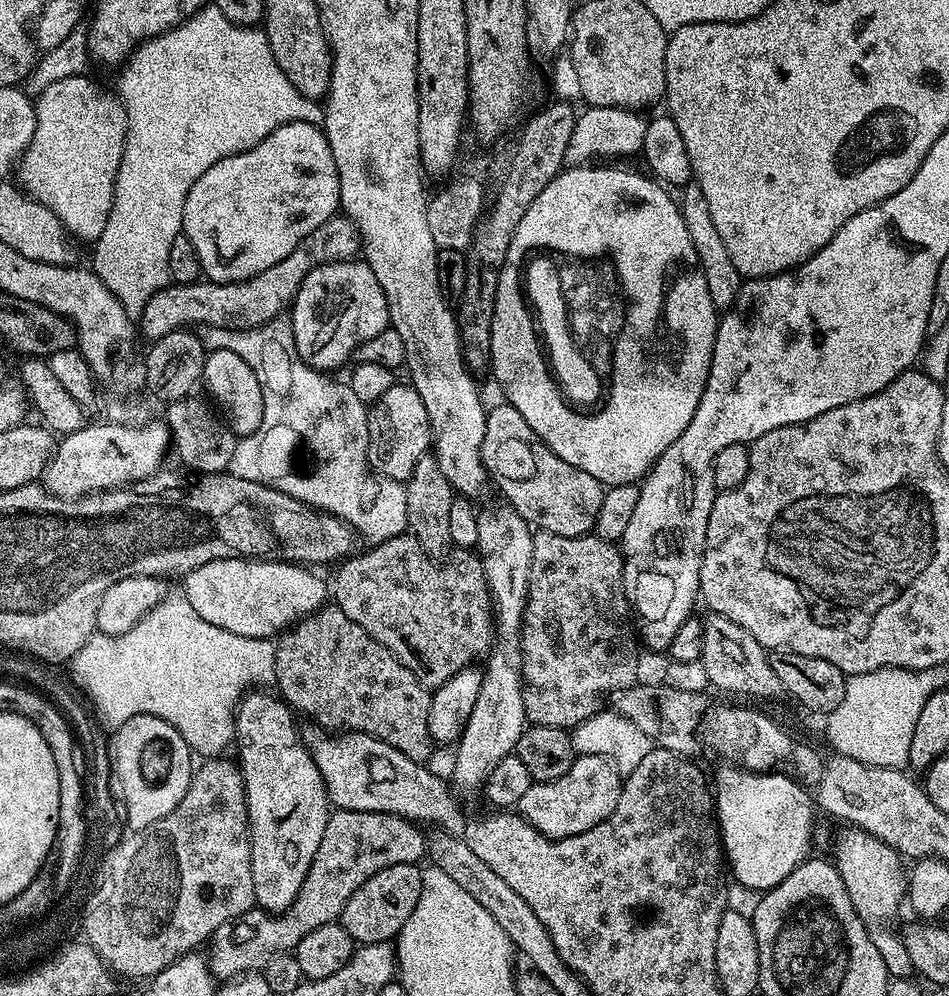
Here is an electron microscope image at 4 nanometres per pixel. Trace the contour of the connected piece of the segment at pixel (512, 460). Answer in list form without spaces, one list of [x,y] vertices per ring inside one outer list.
[[[499,403],[487,409],[486,434],[480,447],[487,479],[500,487],[501,494],[508,499],[507,507],[513,508],[530,526],[563,536],[589,535],[596,527],[605,485],[594,474],[562,462],[530,430],[526,418],[512,404]]]

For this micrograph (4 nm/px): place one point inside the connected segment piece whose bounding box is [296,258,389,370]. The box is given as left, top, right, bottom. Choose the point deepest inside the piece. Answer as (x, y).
(357, 311)

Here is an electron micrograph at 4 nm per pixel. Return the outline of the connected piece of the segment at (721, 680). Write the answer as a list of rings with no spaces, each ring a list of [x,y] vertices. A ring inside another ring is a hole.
[[[709,613],[705,617],[699,663],[704,664],[704,672],[711,684],[732,694],[748,694],[756,698],[782,696],[784,691],[769,664],[767,649],[748,630],[725,616]]]

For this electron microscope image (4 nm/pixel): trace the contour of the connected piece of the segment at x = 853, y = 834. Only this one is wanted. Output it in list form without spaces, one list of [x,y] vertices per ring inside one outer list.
[[[851,826],[841,829],[840,845],[836,848],[834,863],[850,894],[850,902],[858,918],[862,918],[866,926],[870,942],[874,942],[882,962],[886,962],[889,977],[897,980],[913,979],[914,969],[910,962],[910,954],[906,954],[904,938],[898,931],[898,924],[896,928],[896,915],[900,912],[900,904],[902,908],[905,903],[908,891],[909,873],[906,871],[905,861],[895,848],[874,838],[874,834]]]

